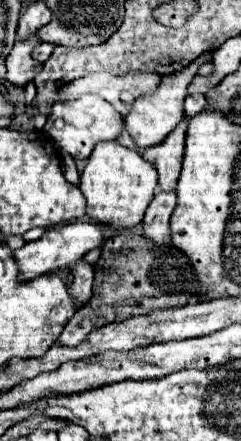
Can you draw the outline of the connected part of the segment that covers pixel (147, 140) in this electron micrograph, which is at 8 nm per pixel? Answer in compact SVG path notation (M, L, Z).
M205 53L205 55L197 57L189 67L185 67L185 69L173 73L173 75L165 75L159 89L153 95L145 95L145 97L135 101L131 113L125 117L125 129L141 149L155 147L155 145L163 143L171 135L171 131L185 119L183 101L185 101L185 95L187 95L187 85L197 75L199 67L205 65L205 63L211 63L211 61L213 61L211 53Z

